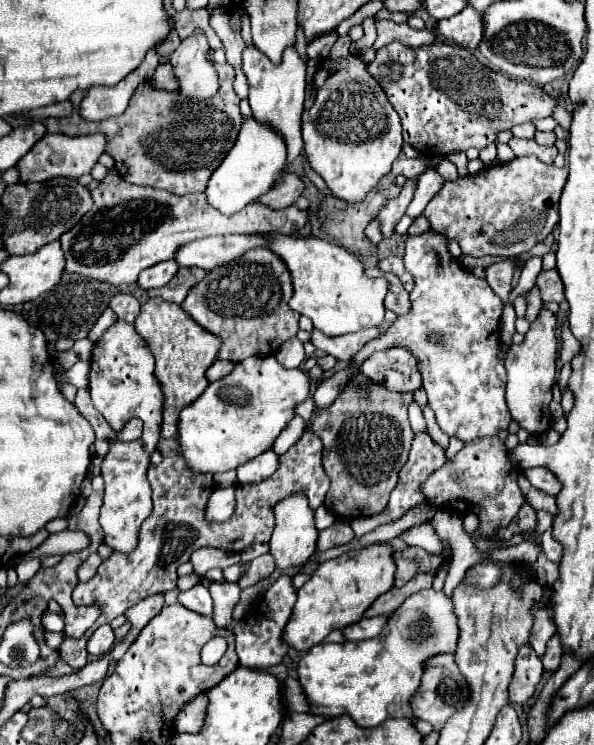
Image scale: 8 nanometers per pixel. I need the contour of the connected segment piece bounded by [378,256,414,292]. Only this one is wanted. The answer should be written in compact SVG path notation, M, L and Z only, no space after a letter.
M398 256L384 258L384 260L378 262L378 268L380 268L382 272L392 272L392 274L396 274L396 276L402 280L406 292L412 292L412 288L414 288L414 280L412 280L412 276L406 272L402 258L398 258Z

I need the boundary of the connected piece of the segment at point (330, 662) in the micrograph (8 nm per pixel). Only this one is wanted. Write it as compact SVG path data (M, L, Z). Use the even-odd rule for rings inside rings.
M420 590L406 598L400 608L390 616L386 632L372 640L364 642L344 642L344 644L330 644L322 642L310 648L302 660L298 662L298 682L306 694L310 714L316 716L342 716L348 714L354 718L358 726L378 726L390 718L408 718L412 720L410 712L410 696L420 686L424 674L424 662L438 654L438 652L454 652L458 642L458 626L454 616L452 600L440 590Z

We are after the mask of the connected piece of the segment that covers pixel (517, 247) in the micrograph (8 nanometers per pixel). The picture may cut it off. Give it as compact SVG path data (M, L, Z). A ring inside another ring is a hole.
M536 156L514 158L506 164L486 166L478 174L444 182L442 190L428 202L424 216L432 230L456 240L466 256L518 256L542 242L558 224L558 200L566 178L568 168L544 164Z

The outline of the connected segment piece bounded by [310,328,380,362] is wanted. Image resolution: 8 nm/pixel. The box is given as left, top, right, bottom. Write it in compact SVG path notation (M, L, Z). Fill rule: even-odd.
M368 328L368 330L360 330L360 332L354 332L354 334L344 334L344 336L336 336L336 338L330 338L330 336L324 336L320 330L312 330L312 336L310 336L310 342L320 348L322 352L338 358L338 360L344 360L348 362L368 340L376 338L380 332L376 328Z

